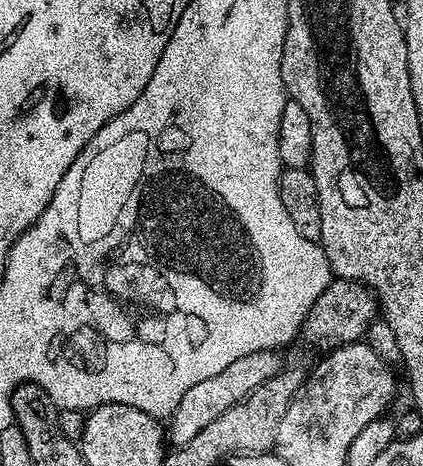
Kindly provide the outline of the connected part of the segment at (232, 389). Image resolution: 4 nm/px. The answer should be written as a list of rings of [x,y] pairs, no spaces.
[[[274,350],[258,351],[245,357],[237,357],[237,361],[229,361],[229,365],[225,365],[225,369],[221,369],[221,373],[217,373],[213,377],[205,377],[205,381],[197,381],[197,385],[193,385],[193,389],[188,389],[185,397],[181,397],[177,409],[169,417],[170,442],[172,439],[176,448],[184,447],[189,441],[193,441],[193,437],[197,437],[197,433],[201,433],[201,429],[205,429],[205,425],[217,421],[217,417],[221,417],[221,413],[225,413],[225,409],[237,405],[265,381],[269,381],[274,375],[279,374],[281,370],[279,355],[280,352]]]

